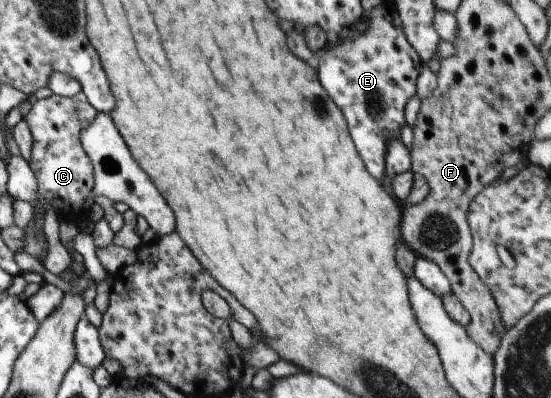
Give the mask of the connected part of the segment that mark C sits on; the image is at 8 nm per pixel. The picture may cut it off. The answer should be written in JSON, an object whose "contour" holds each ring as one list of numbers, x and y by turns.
{"contour":[[81,91,73,97,57,94,32,103,24,120,32,135,31,169,37,181,37,203,43,209,53,209,78,228,96,215,95,209,85,209,85,201,92,198,94,167,81,145,81,131,89,127,98,111]]}

